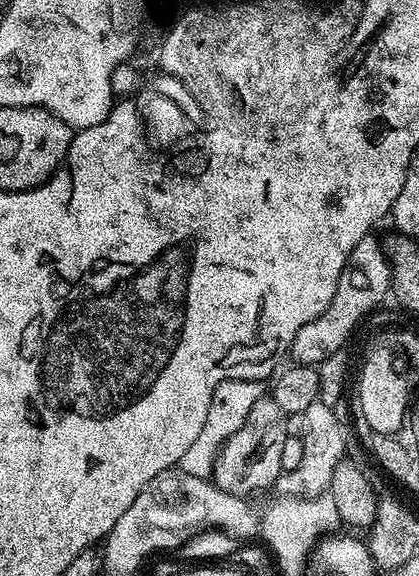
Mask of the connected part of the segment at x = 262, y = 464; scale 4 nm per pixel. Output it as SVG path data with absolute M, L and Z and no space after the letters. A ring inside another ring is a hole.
M280 411L268 413L270 419L254 419L254 412L244 419L244 427L236 431L222 445L218 458L214 461L212 480L214 486L228 495L253 498L253 493L262 493L266 488L277 486L278 478L282 476L280 467L280 454L284 447L284 439L288 435L286 421L288 414Z

